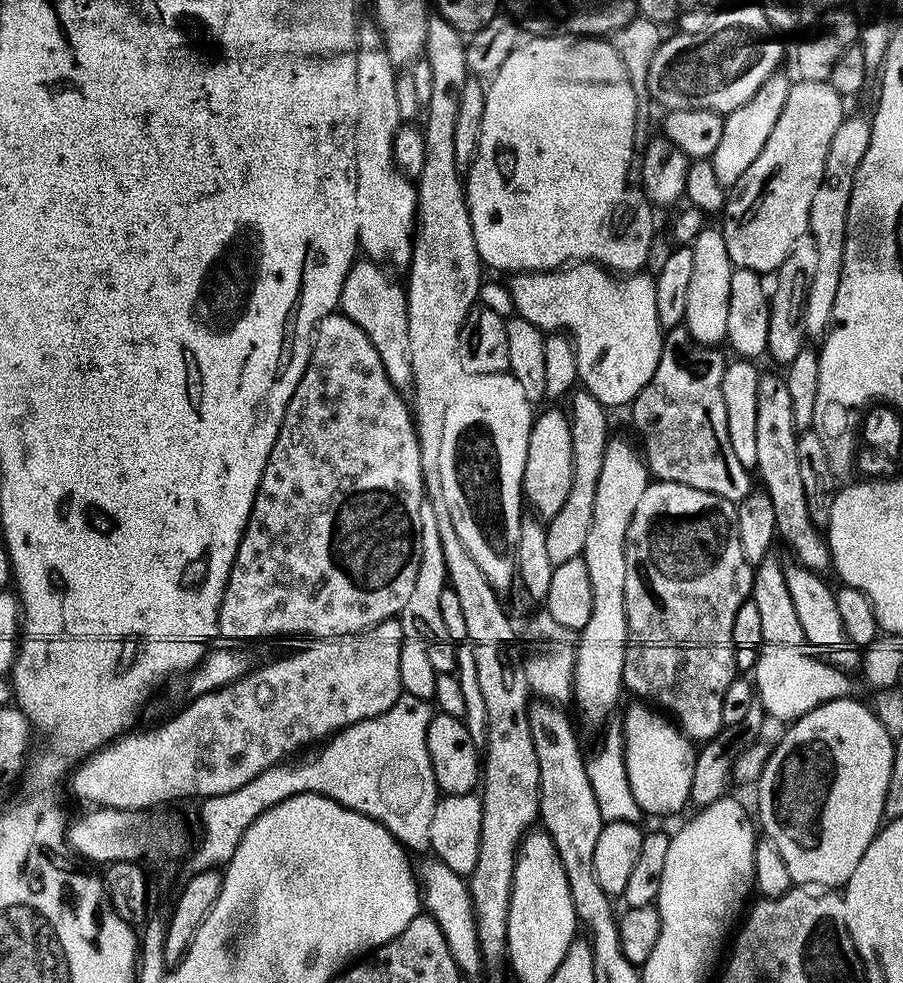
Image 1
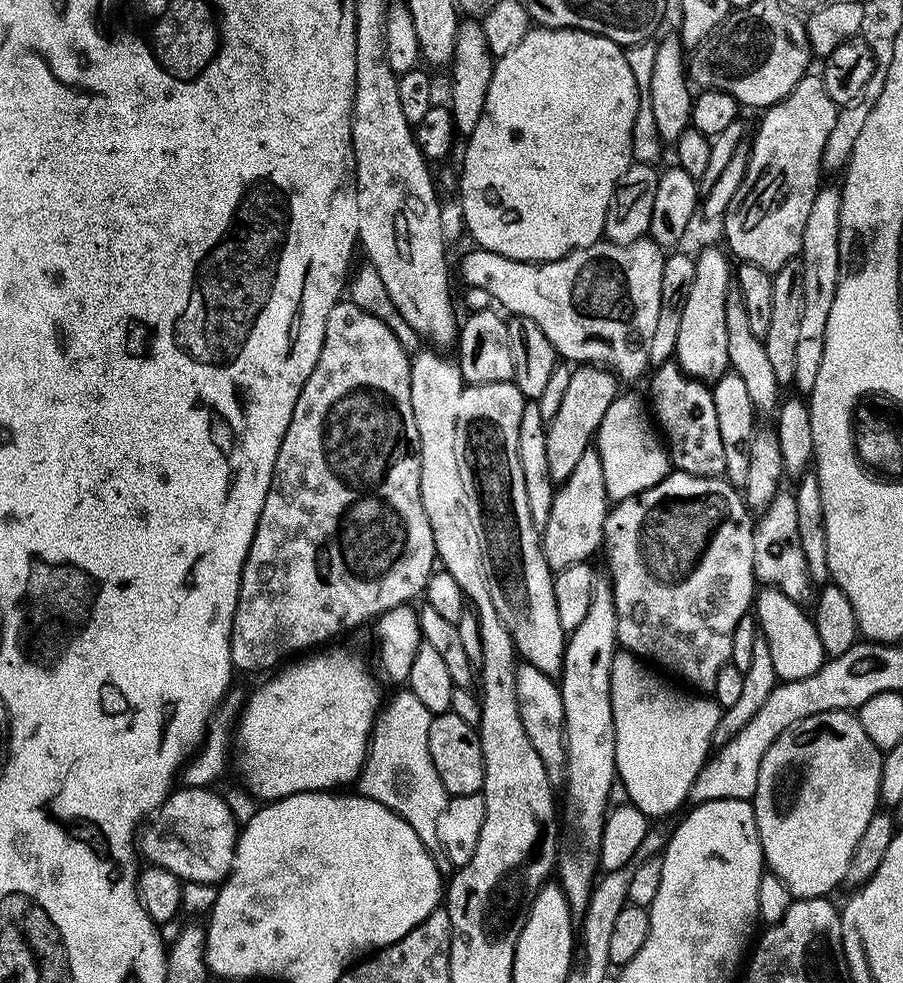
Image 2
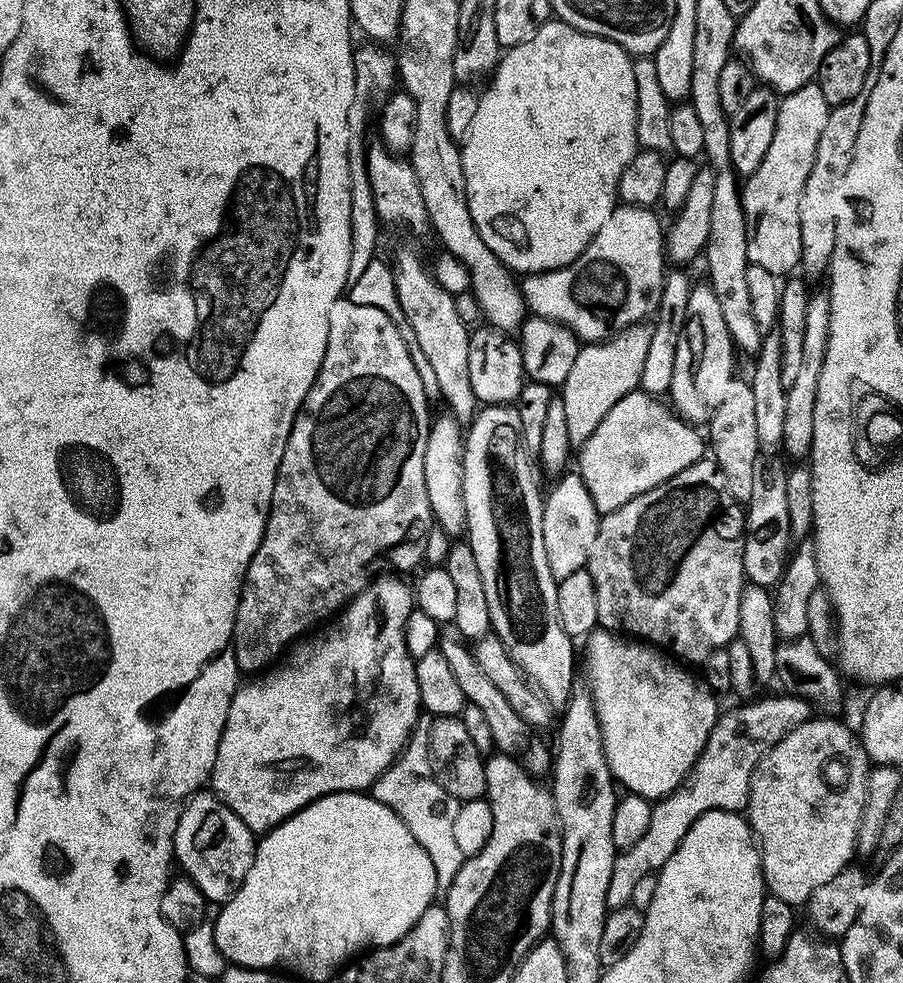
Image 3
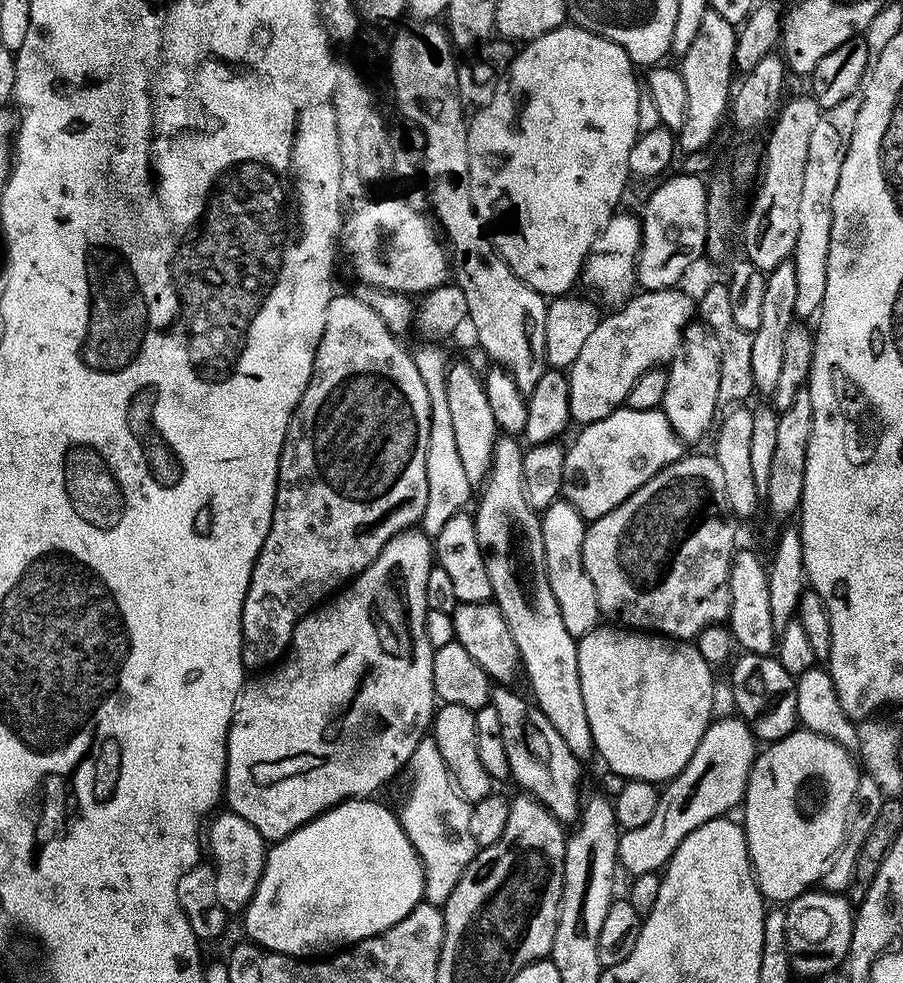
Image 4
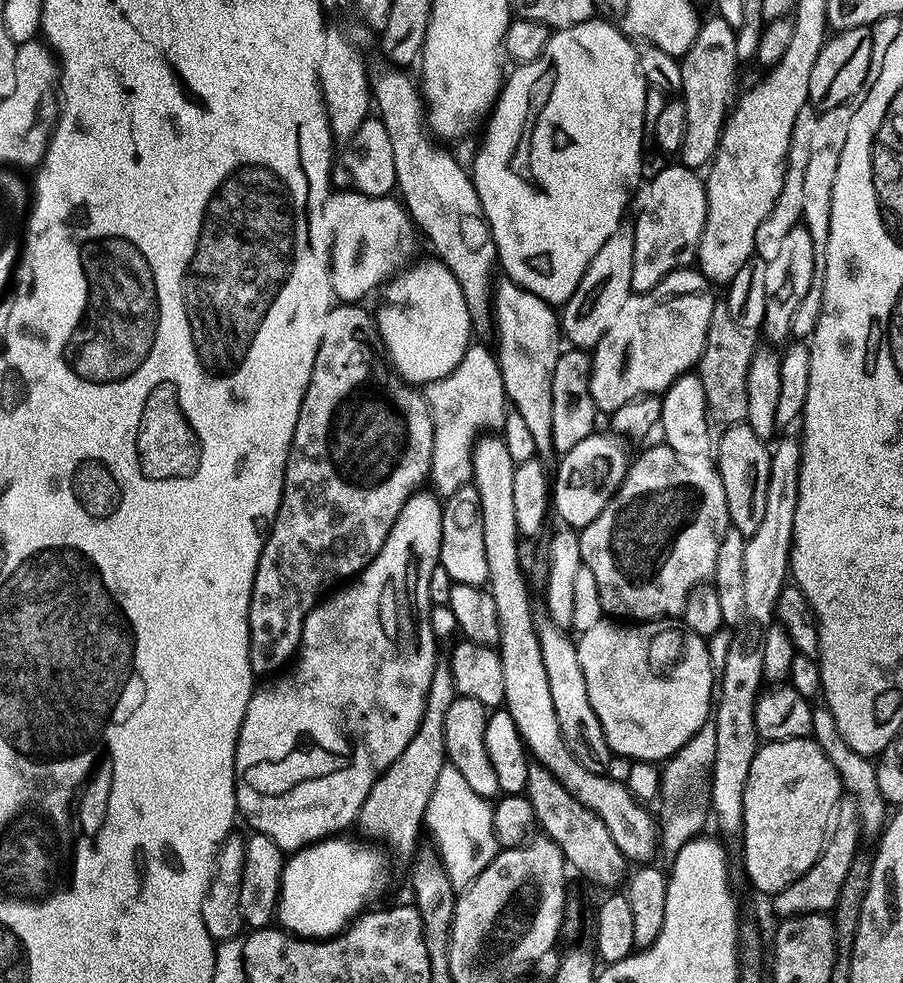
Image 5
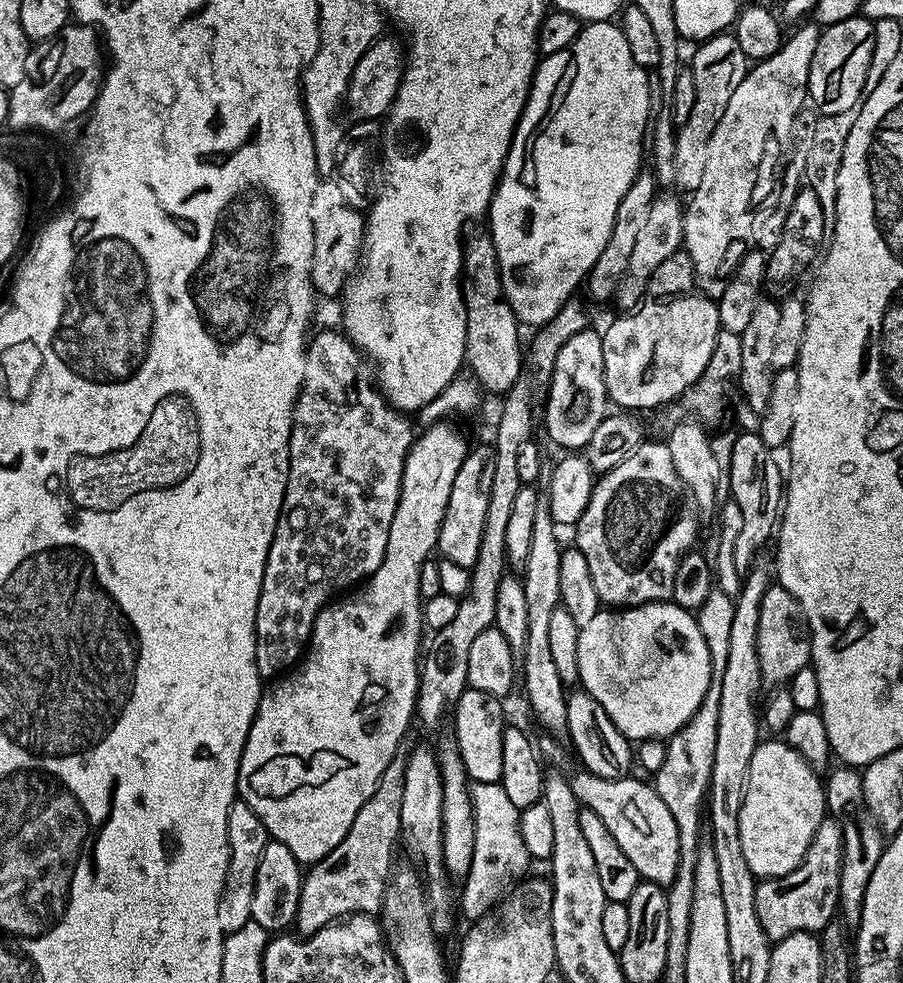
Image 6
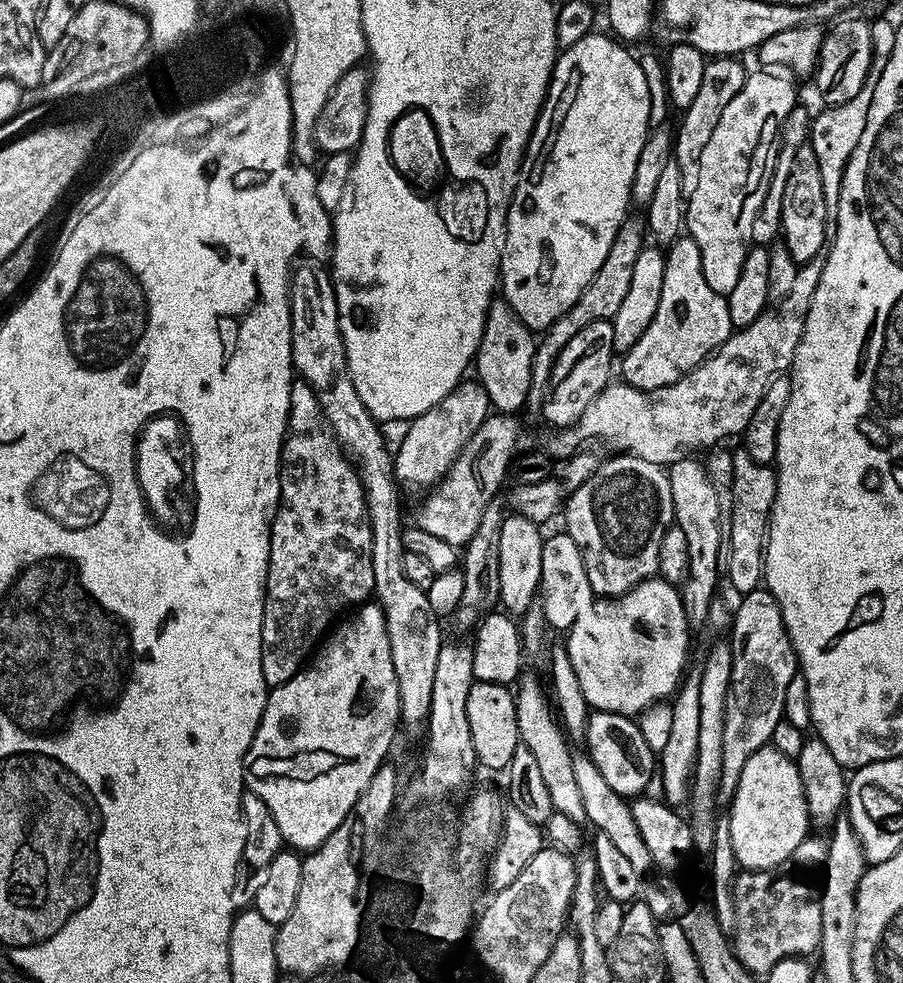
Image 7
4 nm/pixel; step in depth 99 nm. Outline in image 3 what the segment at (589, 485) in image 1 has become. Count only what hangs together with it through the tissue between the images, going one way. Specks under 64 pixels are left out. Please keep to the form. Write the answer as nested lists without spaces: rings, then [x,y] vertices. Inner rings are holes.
[[[568,470],[555,481],[552,489],[547,490],[543,497],[544,509],[542,510],[542,542],[546,542],[546,562],[550,562],[550,574],[559,582],[570,578],[578,570],[588,567],[588,555],[594,550],[594,538],[598,538],[601,512],[594,506],[590,498],[590,490],[586,490],[586,482],[582,482],[579,471]]]

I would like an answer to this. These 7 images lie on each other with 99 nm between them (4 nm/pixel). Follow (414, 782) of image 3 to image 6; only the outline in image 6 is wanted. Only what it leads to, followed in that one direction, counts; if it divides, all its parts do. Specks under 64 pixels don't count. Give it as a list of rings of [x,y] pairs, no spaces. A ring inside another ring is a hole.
[[[498,784],[471,785],[471,799],[473,808],[474,848],[473,860],[470,862],[469,872],[462,880],[464,889],[458,892],[458,908],[464,911],[468,922],[476,922],[479,917],[496,900],[496,891],[500,883],[511,874],[515,868],[524,868],[528,864],[530,846],[522,842],[520,833],[521,809],[510,802],[509,795]]]

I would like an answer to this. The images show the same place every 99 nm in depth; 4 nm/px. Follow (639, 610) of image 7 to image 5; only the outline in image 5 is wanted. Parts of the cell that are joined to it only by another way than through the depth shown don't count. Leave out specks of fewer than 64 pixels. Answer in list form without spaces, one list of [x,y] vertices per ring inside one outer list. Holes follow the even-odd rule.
[[[602,618],[598,626],[590,626],[590,630],[579,633],[576,653],[582,666],[582,674],[586,678],[586,694],[590,694],[590,706],[594,706],[594,714],[598,714],[598,722],[602,722],[602,730],[606,734],[606,742],[610,745],[617,757],[629,756],[629,761],[650,760],[664,762],[675,754],[680,747],[686,746],[695,732],[707,722],[714,708],[714,659],[709,652],[709,645],[705,637],[694,634],[683,623],[672,618],[662,620],[646,620],[643,622],[613,622]]]

